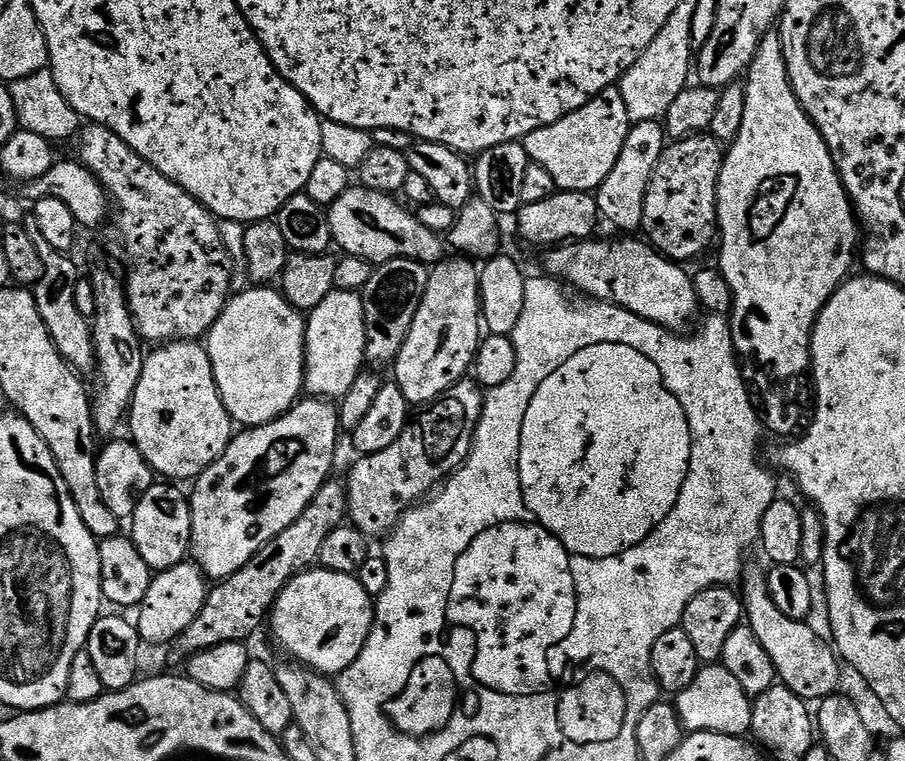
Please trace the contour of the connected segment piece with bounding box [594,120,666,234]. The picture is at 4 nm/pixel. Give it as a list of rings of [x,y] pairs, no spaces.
[[[647,120],[641,124],[633,123],[626,134],[626,142],[622,146],[622,154],[618,154],[618,162],[614,162],[614,170],[606,174],[606,182],[596,189],[596,205],[600,208],[600,215],[605,221],[609,220],[616,228],[621,228],[621,233],[632,234],[641,227],[644,222],[644,207],[646,206],[646,194],[650,186],[650,178],[658,166],[666,147],[666,133],[660,120]]]

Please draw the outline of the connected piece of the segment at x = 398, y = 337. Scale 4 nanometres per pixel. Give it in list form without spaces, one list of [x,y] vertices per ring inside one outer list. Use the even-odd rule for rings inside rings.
[[[406,258],[388,260],[385,264],[373,267],[370,282],[366,282],[362,289],[366,318],[364,359],[369,365],[391,365],[398,358],[406,342],[406,334],[410,334],[410,326],[414,326],[414,314],[418,314],[418,306],[422,306],[422,294],[426,294],[429,271],[429,265]]]

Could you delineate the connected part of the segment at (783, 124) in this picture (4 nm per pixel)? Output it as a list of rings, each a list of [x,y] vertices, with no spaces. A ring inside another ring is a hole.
[[[770,30],[766,35],[763,36],[762,42],[759,44],[758,50],[755,52],[754,58],[751,60],[751,64],[748,67],[747,72],[744,76],[744,93],[746,94],[746,105],[745,105],[745,117],[742,118],[742,129],[740,129],[738,138],[733,140],[732,144],[729,145],[727,152],[725,153],[724,162],[720,168],[718,182],[718,190],[716,191],[716,222],[718,225],[718,248],[720,244],[720,261],[718,261],[718,267],[721,274],[726,278],[726,282],[730,282],[730,290],[732,291],[732,311],[730,313],[730,323],[732,325],[732,345],[736,347],[737,353],[741,357],[749,356],[750,359],[756,360],[756,384],[758,387],[764,391],[764,396],[769,400],[769,404],[762,408],[762,424],[765,429],[768,428],[776,436],[788,436],[784,438],[792,438],[797,435],[805,427],[806,416],[804,420],[804,408],[800,404],[795,404],[792,400],[780,400],[780,395],[783,394],[784,388],[783,384],[787,382],[791,376],[800,376],[809,371],[810,365],[812,363],[812,328],[816,325],[816,318],[819,316],[820,312],[826,306],[826,302],[829,298],[836,293],[840,288],[841,284],[845,280],[849,279],[850,273],[848,272],[852,268],[852,259],[857,259],[858,256],[858,217],[853,209],[852,201],[848,198],[848,192],[844,189],[844,184],[840,181],[840,175],[837,172],[837,168],[834,166],[833,156],[830,154],[829,147],[826,146],[825,139],[822,138],[821,132],[817,130],[817,127],[814,126],[812,119],[808,116],[808,112],[805,111],[804,107],[798,102],[797,96],[794,94],[792,83],[789,80],[788,67],[785,62],[785,54],[782,50],[781,38],[779,31]]]

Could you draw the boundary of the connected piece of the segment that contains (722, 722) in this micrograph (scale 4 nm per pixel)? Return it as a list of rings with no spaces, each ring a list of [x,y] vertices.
[[[723,663],[704,664],[694,682],[686,686],[674,700],[676,713],[680,715],[680,722],[685,733],[717,732],[723,736],[747,737],[752,731],[752,703],[753,697],[742,690],[742,685],[734,679],[734,674],[726,670]]]

